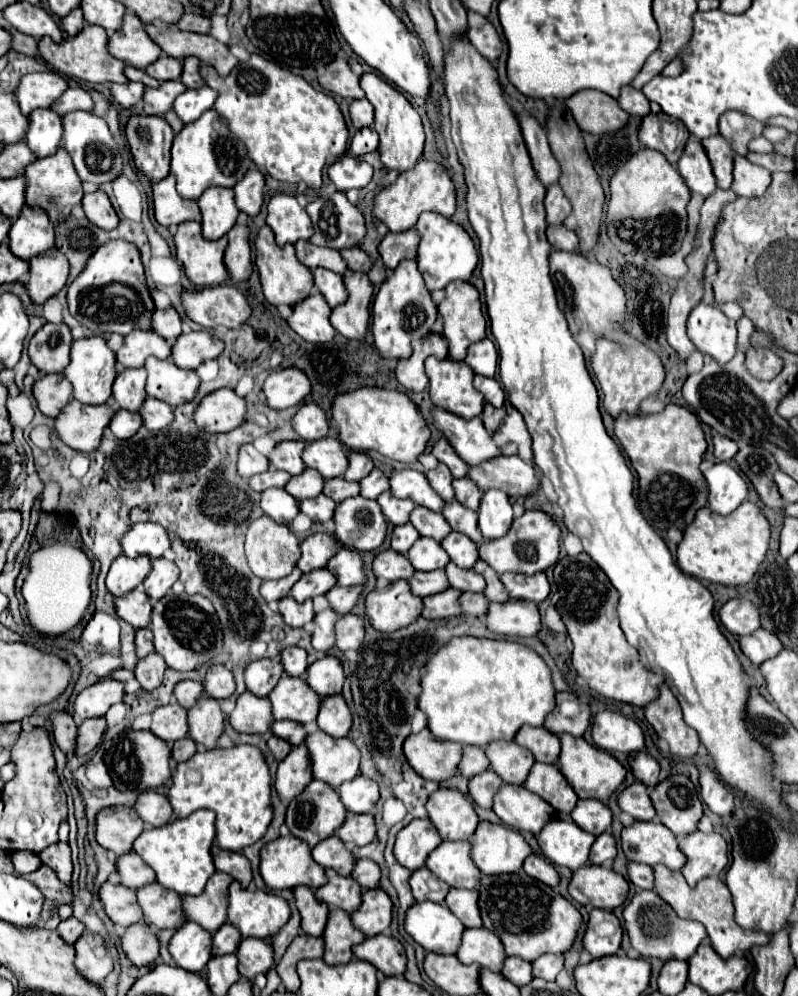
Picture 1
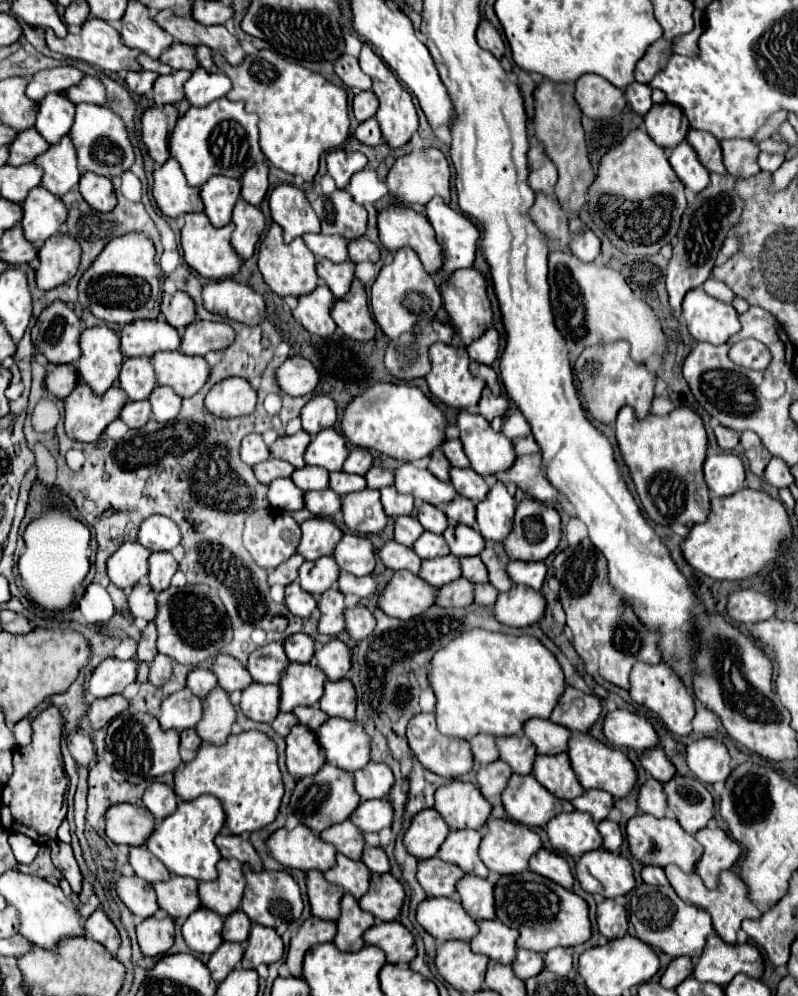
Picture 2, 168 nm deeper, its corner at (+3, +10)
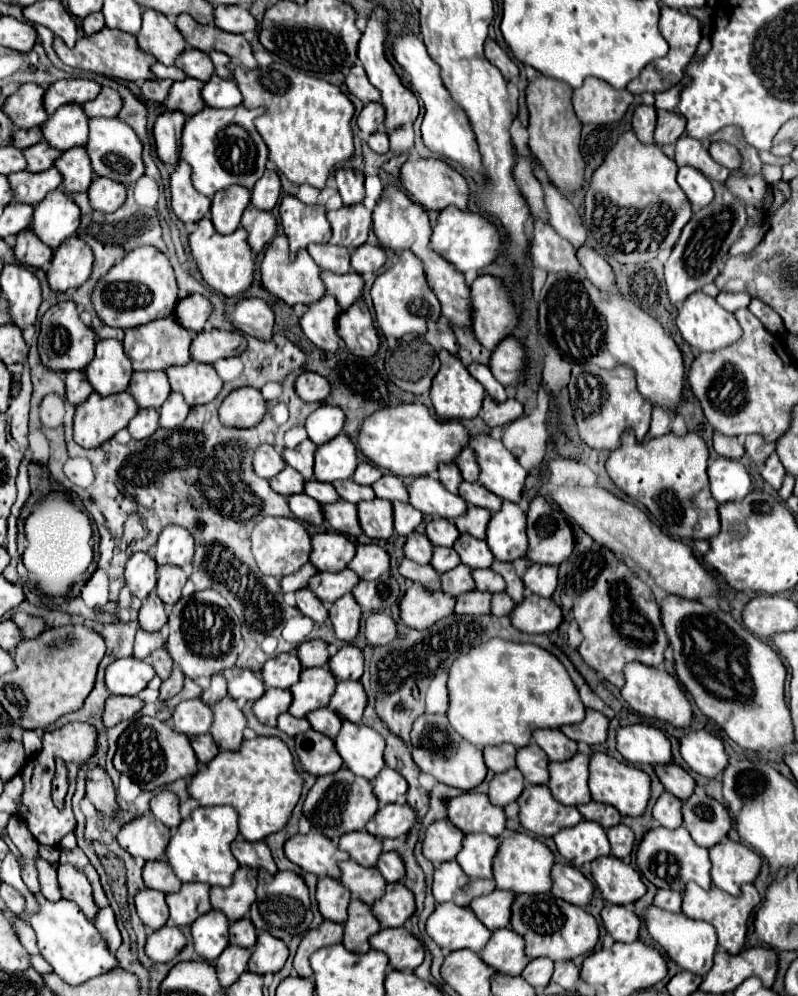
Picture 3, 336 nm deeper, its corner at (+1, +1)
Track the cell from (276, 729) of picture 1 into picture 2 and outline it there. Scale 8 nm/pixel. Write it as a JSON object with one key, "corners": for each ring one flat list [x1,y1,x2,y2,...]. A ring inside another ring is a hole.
{"corners":[[298,707,298,709,294,709,294,715,298,717,298,721,302,723,302,725,306,725,306,727,310,727,310,729,318,729,318,725,322,725,326,719,328,719,328,715,326,713,322,713,322,709,320,707]]}

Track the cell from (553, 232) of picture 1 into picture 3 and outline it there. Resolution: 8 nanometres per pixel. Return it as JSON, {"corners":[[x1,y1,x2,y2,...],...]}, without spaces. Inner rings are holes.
{"corners":[[580,246,578,248,578,260,586,272,586,278,596,284,602,292,608,292,614,284,614,272,610,264,590,246]]}

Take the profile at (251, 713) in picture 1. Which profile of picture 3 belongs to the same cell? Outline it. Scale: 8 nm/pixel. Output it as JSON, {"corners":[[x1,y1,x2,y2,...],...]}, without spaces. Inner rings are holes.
{"corners":[[268,688,264,692,264,696,260,700,254,702,252,712,256,714,256,718,266,724,266,726,276,726,276,718,288,710,288,706,292,704,292,694,290,690,276,690,276,688]]}

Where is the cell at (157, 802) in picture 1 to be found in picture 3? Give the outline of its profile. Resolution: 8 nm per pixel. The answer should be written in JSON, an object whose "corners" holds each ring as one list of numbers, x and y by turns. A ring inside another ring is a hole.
{"corners":[[162,790,158,792,152,802,150,802,150,812,154,818,158,818,164,826,168,828,176,828,180,824,180,812,178,812,178,796]]}

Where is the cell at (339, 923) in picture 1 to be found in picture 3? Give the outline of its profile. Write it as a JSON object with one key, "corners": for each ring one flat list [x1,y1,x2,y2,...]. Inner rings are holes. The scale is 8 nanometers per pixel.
{"corners":[[354,898,350,902,350,908,348,908,348,920,344,922,344,940,342,940,342,944,350,952,366,954,370,950,368,938,372,934,376,934,378,930,380,930,380,924,372,916,370,906]]}

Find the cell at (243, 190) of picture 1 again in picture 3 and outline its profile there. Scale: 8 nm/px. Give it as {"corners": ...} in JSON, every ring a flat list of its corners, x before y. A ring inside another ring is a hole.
{"corners":[[266,170,264,176,254,184,252,190,252,206,258,210,272,210,280,196,280,178,276,172]]}

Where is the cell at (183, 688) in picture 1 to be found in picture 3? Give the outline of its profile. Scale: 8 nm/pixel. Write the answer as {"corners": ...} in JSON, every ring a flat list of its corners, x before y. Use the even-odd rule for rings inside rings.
{"corners":[[214,674,212,680,210,680,210,686,202,692,200,700,212,708,212,706,214,706,220,698,224,698,224,696,226,696,226,682,224,682,224,676,222,676,222,674]]}

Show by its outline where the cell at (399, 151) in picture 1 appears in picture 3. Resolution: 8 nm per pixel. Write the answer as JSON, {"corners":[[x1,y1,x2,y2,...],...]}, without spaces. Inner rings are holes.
{"corners":[[376,8,374,14,370,16,368,20,368,26,366,30,362,32,362,38,360,38,360,44,358,44,358,58,362,60,364,64,364,70,366,70,366,76,370,80,372,86,376,86,382,94,382,106,386,108,386,132,392,132,400,126,406,126,406,124,414,124,414,120,418,118,418,100,416,96,406,88,402,86,400,78,396,76,392,64,386,60,386,54,384,54,384,40,386,40,386,20,388,20,388,14,384,8]]}

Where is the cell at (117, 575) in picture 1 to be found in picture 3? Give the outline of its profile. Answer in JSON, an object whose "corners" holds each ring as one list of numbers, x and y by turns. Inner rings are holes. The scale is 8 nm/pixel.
{"corners":[[136,552,130,556,124,568,124,580,130,592,144,600,156,586,156,562,148,552]]}

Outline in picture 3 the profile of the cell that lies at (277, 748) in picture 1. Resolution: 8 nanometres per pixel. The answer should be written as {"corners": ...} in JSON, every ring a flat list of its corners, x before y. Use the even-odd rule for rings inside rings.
{"corners":[[280,714,280,718,278,718,278,730,286,732,288,736,296,736,308,728,310,728,310,724,306,718,294,718,290,714]]}

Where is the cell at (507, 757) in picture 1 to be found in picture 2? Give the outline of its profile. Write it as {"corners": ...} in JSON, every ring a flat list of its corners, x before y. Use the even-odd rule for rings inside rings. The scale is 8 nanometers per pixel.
{"corners":[[512,735,512,737,498,737,498,751,500,759,506,761,514,773,518,775,528,775,532,773,532,765,536,759,536,749,530,739,524,735]]}

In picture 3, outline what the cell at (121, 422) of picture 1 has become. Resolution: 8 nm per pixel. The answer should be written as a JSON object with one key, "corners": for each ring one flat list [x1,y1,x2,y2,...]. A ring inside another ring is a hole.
{"corners":[[138,410,138,414,130,420,128,432,134,440,142,440,152,436,158,430,158,412,152,410]]}

